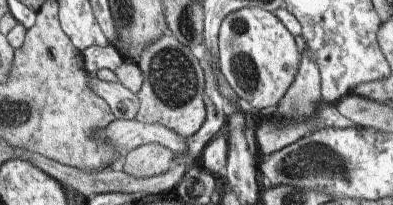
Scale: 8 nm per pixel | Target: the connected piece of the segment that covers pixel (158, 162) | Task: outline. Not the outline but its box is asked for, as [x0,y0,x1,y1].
[120,143,176,178]

